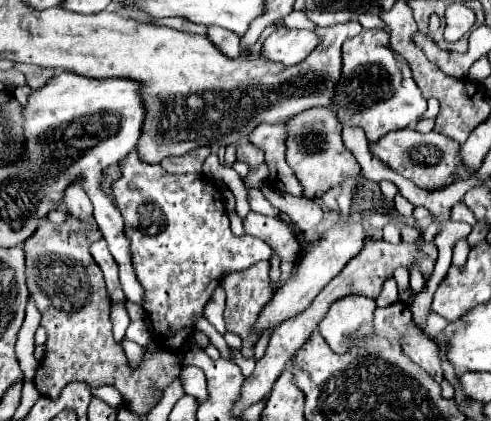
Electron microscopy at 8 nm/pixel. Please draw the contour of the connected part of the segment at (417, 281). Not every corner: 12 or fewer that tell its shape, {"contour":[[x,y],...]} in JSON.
{"contour":[[416,261],[410,269],[410,287],[426,289],[424,275]]}

